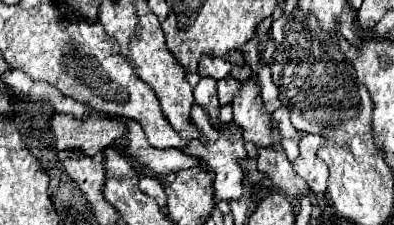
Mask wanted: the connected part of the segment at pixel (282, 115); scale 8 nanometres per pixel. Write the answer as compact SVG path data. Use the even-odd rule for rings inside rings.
M280 107L272 113L272 121L278 125L278 131L284 139L300 139L304 135L298 135L298 131L294 131L292 123L290 123L290 111L286 107Z

